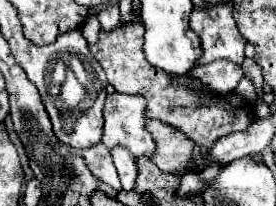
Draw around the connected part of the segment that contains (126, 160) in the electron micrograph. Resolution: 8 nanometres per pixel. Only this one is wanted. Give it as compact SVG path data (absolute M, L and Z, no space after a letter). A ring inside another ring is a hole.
M115 148L111 152L111 156L113 156L113 162L115 162L123 190L131 190L135 184L135 178L137 178L137 166L135 166L133 156L125 148Z

